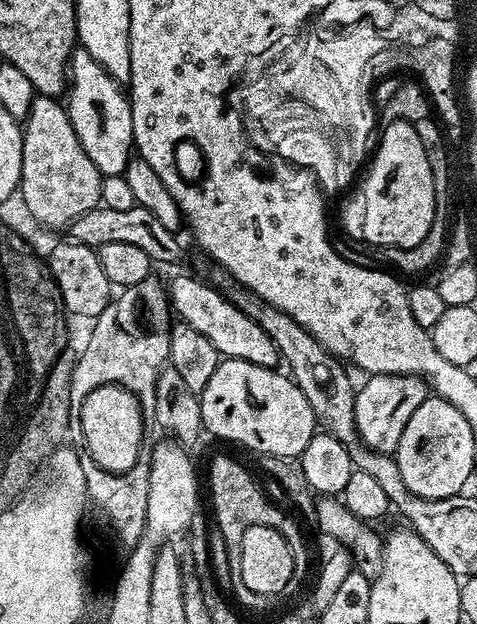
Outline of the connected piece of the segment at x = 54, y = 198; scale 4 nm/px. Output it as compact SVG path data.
M37 94L22 131L19 199L24 199L29 214L38 223L48 228L67 229L78 217L100 204L102 177L98 166L86 158L86 150L82 150L82 142L78 142L78 134L70 126L68 109L57 97Z

